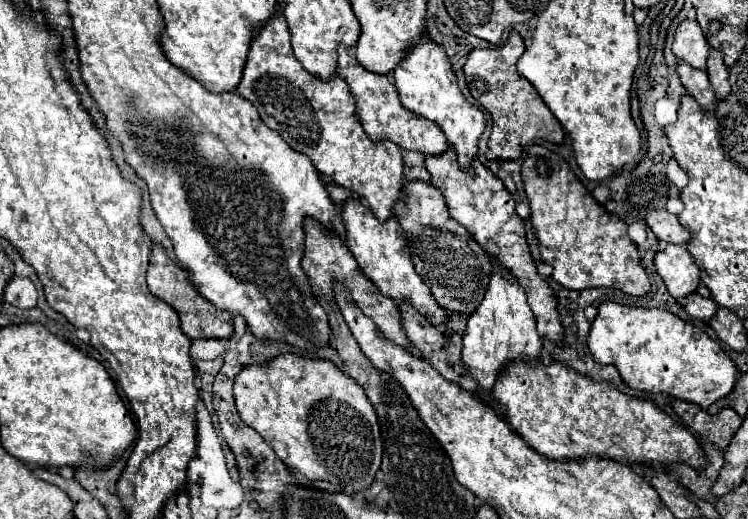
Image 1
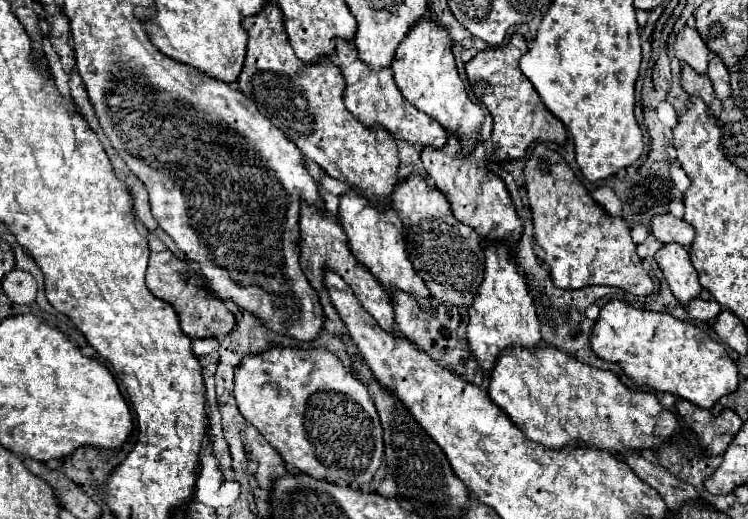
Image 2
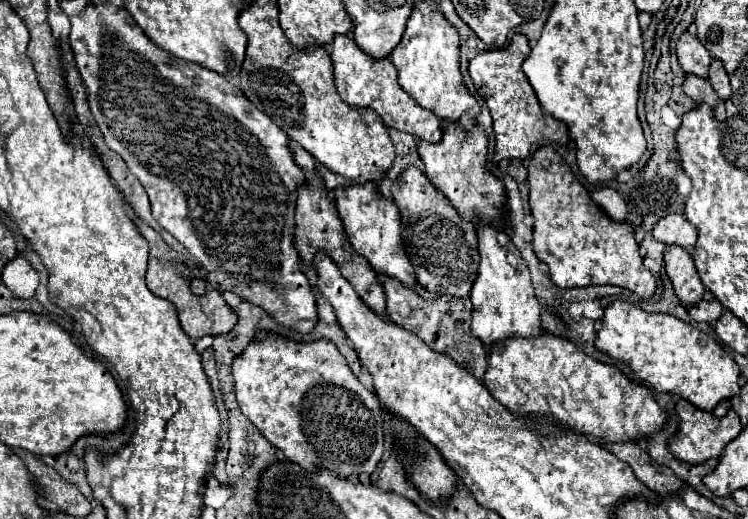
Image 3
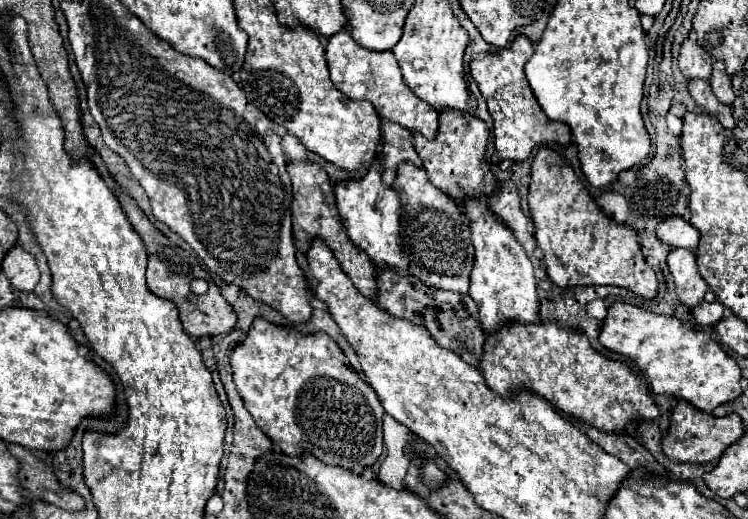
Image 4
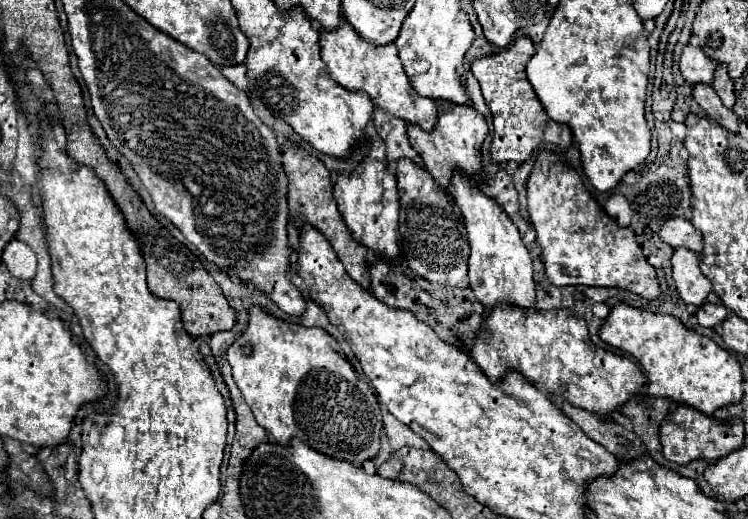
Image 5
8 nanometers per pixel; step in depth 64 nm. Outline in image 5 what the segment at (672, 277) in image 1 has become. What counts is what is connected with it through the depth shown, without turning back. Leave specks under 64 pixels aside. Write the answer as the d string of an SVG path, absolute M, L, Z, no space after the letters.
M676 248L672 254L672 276L676 290L686 304L702 306L712 290L710 280L698 268L698 254L686 248Z

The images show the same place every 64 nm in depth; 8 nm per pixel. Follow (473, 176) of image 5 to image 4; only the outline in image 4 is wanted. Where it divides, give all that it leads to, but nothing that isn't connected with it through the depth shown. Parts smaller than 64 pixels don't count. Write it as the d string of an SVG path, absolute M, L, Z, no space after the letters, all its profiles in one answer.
M442 110L440 112L440 128L434 140L426 140L420 134L412 136L414 148L424 162L424 170L428 172L428 180L438 186L450 198L464 202L466 198L482 198L490 196L498 190L498 182L492 176L486 164L486 144L488 144L488 128L482 120L472 114L460 114L458 110Z

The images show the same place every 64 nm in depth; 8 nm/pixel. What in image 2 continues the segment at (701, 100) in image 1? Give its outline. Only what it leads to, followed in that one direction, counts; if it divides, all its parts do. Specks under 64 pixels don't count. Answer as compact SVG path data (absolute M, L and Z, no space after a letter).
M684 66L682 68L682 88L690 94L690 96L698 96L702 98L708 106L712 106L712 102L716 102L716 94L712 90L712 84L708 80L706 74L698 74L696 70Z

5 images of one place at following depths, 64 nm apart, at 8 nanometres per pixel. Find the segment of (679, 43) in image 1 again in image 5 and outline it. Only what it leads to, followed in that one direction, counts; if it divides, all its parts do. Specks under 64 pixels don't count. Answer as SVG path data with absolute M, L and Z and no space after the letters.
M686 44L682 50L682 58L680 58L680 72L684 76L686 82L694 84L710 84L714 78L714 68L716 62L712 58L708 58L700 46L692 46Z

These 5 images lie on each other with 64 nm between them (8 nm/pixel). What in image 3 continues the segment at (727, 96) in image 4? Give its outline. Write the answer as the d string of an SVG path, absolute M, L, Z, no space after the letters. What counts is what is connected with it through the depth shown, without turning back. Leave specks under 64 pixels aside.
M712 60L710 64L710 74L708 74L708 80L712 84L712 88L716 90L716 94L722 98L722 100L728 100L732 96L732 88L730 88L730 78L724 70L724 64L720 60Z

